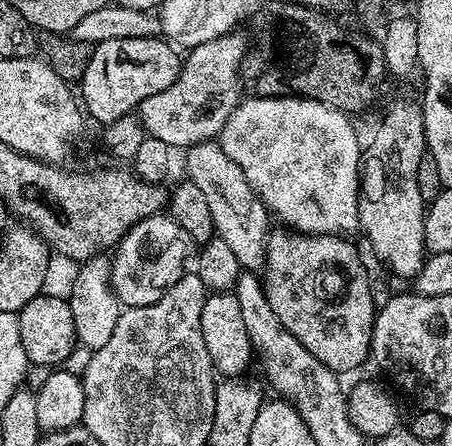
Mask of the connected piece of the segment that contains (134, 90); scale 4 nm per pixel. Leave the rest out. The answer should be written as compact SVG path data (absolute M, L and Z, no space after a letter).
M162 37L113 39L97 44L80 80L80 99L88 115L90 110L96 122L109 125L131 114L139 103L152 97L152 93L168 89L180 70L180 55L169 46L173 47Z

